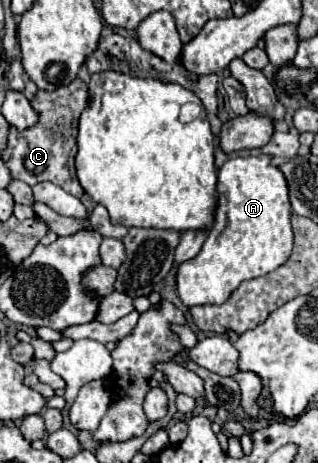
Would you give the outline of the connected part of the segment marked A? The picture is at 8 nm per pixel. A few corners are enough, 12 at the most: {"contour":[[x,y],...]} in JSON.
{"contour":[[270,155],[218,171],[214,229],[178,267],[188,307],[284,265],[292,207]]}

